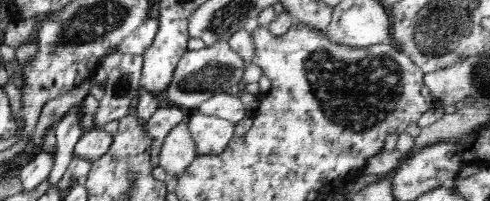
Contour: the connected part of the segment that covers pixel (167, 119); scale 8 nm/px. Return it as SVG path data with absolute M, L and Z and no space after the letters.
M179 107L158 108L150 120L144 122L146 133L152 139L151 154L153 168L158 168L160 162L158 161L158 154L161 151L166 135L180 122L185 122L188 118L187 111Z

